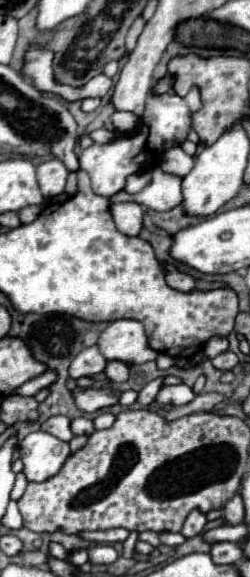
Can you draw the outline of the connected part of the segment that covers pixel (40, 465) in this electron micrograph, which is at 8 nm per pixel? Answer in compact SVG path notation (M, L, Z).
M36 431L20 441L20 459L28 481L46 481L60 471L70 455L66 441L56 439L46 431Z

